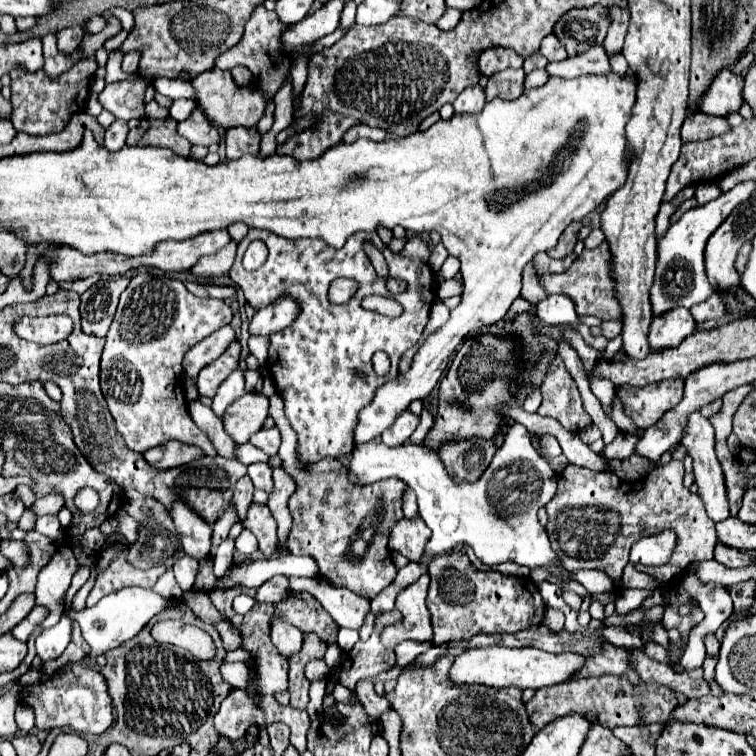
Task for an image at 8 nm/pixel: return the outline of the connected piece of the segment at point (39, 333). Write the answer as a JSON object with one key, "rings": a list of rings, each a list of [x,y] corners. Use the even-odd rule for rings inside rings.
{"rings":[[[67,314],[29,318],[21,316],[13,322],[15,333],[39,345],[50,345],[65,340],[73,330],[73,320]]]}

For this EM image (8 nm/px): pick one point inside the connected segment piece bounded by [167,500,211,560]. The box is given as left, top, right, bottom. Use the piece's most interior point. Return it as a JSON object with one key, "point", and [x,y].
{"point":[195,533]}

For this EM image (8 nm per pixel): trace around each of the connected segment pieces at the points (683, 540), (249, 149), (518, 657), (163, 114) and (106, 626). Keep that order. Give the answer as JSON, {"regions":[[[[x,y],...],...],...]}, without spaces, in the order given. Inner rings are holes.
{"regions":[[[[681,462],[661,466],[661,474],[653,474],[653,478],[645,478],[643,482],[623,482],[613,474],[597,474],[593,470],[569,466],[557,476],[557,492],[545,510],[549,516],[545,530],[549,534],[551,548],[561,558],[561,564],[567,570],[601,570],[615,580],[615,588],[623,588],[621,576],[629,562],[631,544],[643,536],[661,534],[663,530],[673,530],[677,534],[677,546],[667,564],[635,566],[655,578],[661,586],[673,584],[685,576],[691,562],[713,558],[715,522],[705,514],[699,494],[691,494],[683,486]],[[645,496],[649,500],[647,506]]],[[[229,128],[225,136],[227,144],[227,158],[237,160],[243,154],[257,154],[259,152],[259,140],[261,134],[257,128]]],[[[487,646],[487,648],[473,648],[459,654],[449,670],[449,680],[455,684],[483,684],[491,688],[505,688],[515,686],[519,690],[533,688],[539,690],[543,686],[553,686],[565,682],[573,672],[583,666],[585,658],[573,652],[563,654],[549,654],[537,648],[505,648],[505,646]]],[[[155,100],[145,104],[145,112],[147,112],[147,118],[163,118],[163,120],[169,118],[169,110],[167,108],[161,108]]],[[[121,588],[115,594],[109,594],[105,598],[101,598],[95,606],[91,608],[83,608],[83,610],[70,609],[69,617],[81,626],[83,638],[87,640],[87,644],[91,646],[91,654],[87,656],[91,662],[95,662],[97,654],[105,654],[105,650],[117,648],[121,642],[127,642],[129,638],[133,638],[135,634],[141,632],[141,628],[157,614],[169,610],[169,608],[177,608],[183,604],[183,596],[169,596],[163,598],[153,590],[147,588]],[[101,616],[101,622],[99,622]]]]}

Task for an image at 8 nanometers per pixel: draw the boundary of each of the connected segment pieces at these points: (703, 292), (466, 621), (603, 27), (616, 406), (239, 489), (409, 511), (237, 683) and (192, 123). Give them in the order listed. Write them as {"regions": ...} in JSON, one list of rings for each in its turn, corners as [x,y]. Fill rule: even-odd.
{"regions":[[[[755,182],[737,184],[727,194],[721,194],[715,200],[711,200],[711,202],[703,204],[703,206],[697,206],[697,208],[685,212],[675,224],[669,226],[667,234],[657,244],[655,276],[653,276],[653,286],[649,290],[649,300],[651,300],[653,316],[661,316],[661,314],[665,314],[669,310],[675,310],[675,308],[681,308],[681,306],[689,310],[695,304],[705,302],[713,294],[713,288],[707,282],[705,264],[703,264],[705,244],[707,244],[709,236],[721,226],[721,222],[731,214],[731,210],[739,202],[745,202],[745,198],[749,198],[749,194],[753,192],[753,186],[755,186]],[[675,262],[683,264],[683,266],[675,266]]],[[[449,550],[439,554],[429,564],[429,594],[427,608],[433,622],[433,642],[435,646],[451,640],[465,640],[475,634],[503,634],[525,630],[537,626],[545,614],[545,602],[531,578],[525,584],[511,574],[487,572],[481,574],[473,568],[467,554],[461,550]]],[[[603,6],[569,10],[569,14],[563,14],[559,18],[555,26],[555,36],[561,38],[567,48],[567,54],[575,56],[595,44],[601,44],[609,24],[609,10]]],[[[619,398],[613,400],[613,406],[611,406],[611,412],[609,412],[609,418],[615,422],[615,426],[619,428],[619,432],[625,432],[625,434],[641,434],[641,430],[637,430],[637,426],[633,424],[633,420],[627,418],[627,414],[623,412],[623,404]]],[[[243,476],[243,478],[237,482],[235,494],[233,494],[233,504],[235,504],[235,508],[237,508],[239,522],[245,520],[247,508],[249,508],[249,504],[251,504],[251,498],[253,498],[251,478],[249,478],[249,476]]],[[[407,488],[407,494],[405,494],[405,504],[403,504],[403,512],[405,512],[405,518],[415,518],[419,514],[417,510],[417,498],[413,494],[411,488]]],[[[224,662],[220,667],[222,678],[236,688],[248,686],[248,668],[242,662]]],[[[195,108],[187,120],[179,122],[177,132],[187,138],[191,144],[201,144],[201,146],[209,146],[209,144],[217,144],[219,142],[219,132],[217,128],[211,124],[211,120],[205,116],[203,110]]]]}

